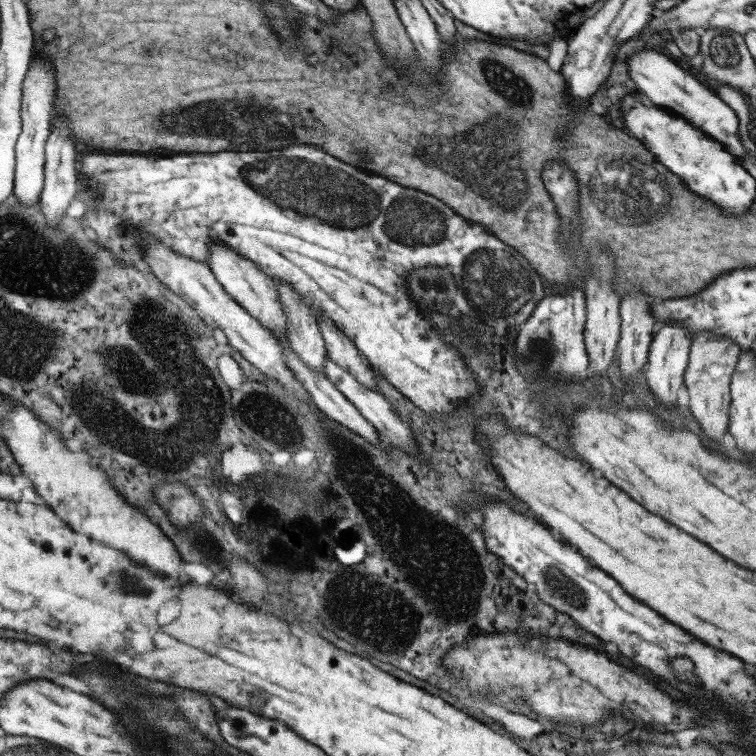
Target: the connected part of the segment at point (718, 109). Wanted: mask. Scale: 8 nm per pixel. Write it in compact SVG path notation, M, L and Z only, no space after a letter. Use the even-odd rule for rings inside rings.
M644 49L633 53L626 59L626 64L628 64L628 76L634 80L639 92L646 94L659 108L664 108L676 116L684 117L694 127L700 128L708 136L725 144L725 150L738 157L738 162L742 165L745 149L739 136L738 116L732 112L732 108L717 93L704 88L700 81L682 69L671 56L658 54L654 50Z

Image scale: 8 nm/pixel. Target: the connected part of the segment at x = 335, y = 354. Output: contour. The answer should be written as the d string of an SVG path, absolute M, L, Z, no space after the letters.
M318 315L317 324L324 338L327 356L343 370L352 374L362 385L378 392L373 380L372 366L360 354L350 337L334 325L334 320L326 315Z

